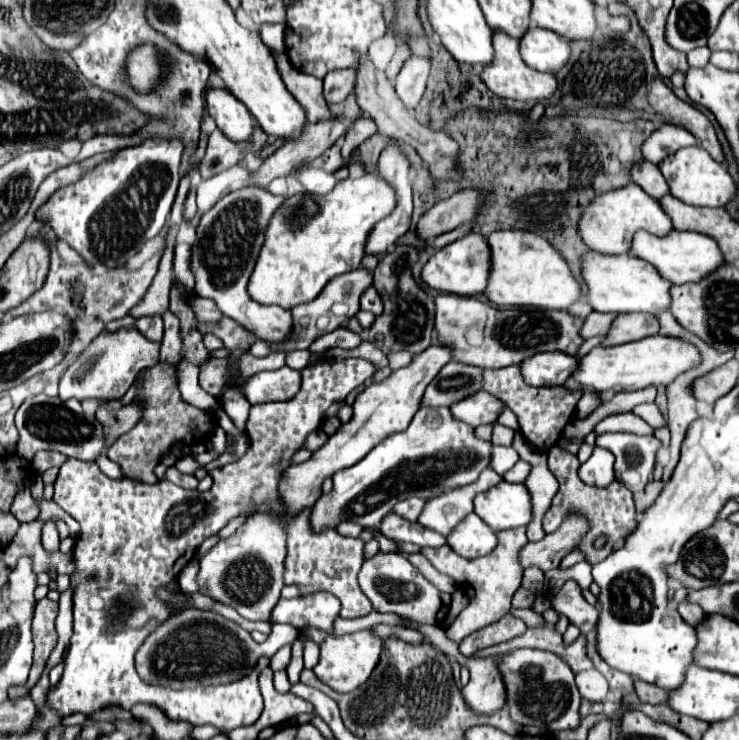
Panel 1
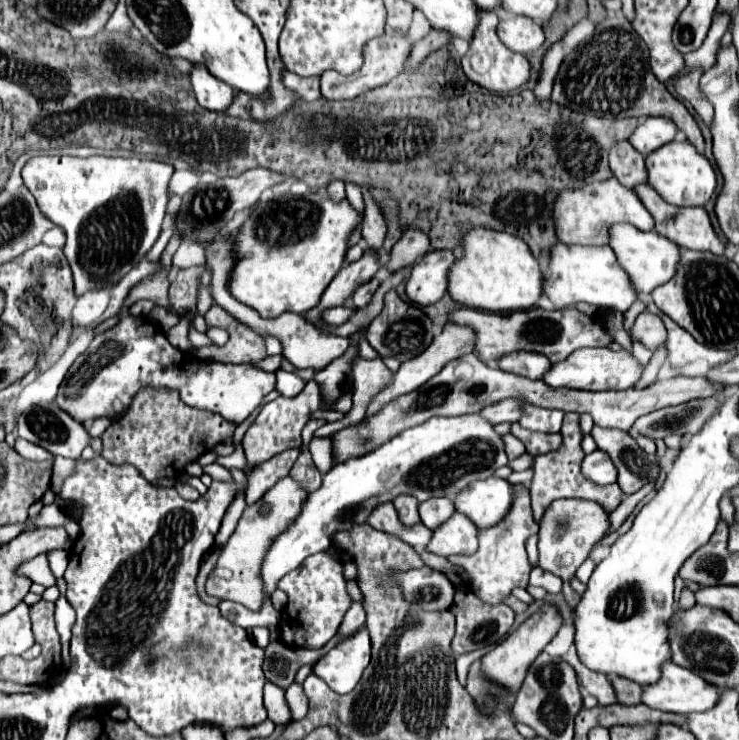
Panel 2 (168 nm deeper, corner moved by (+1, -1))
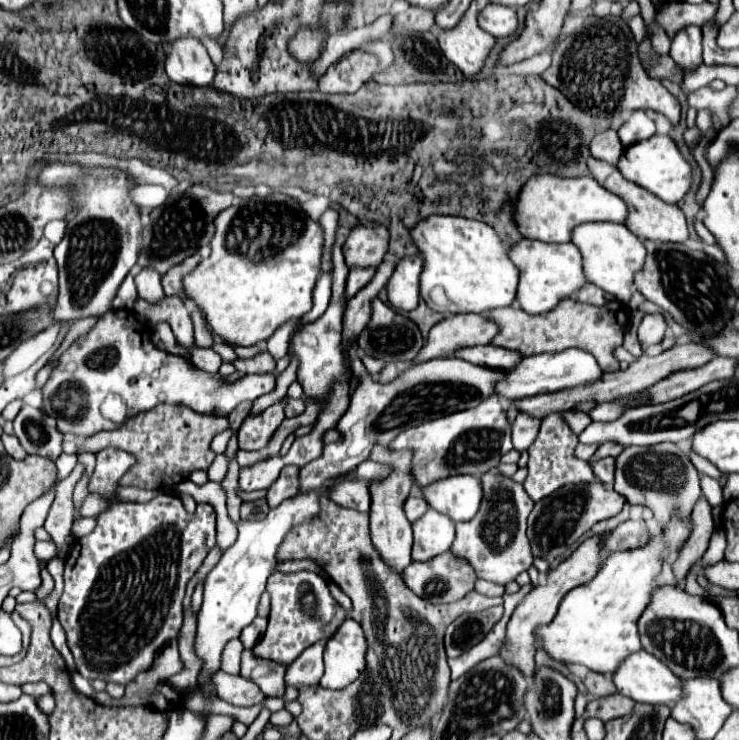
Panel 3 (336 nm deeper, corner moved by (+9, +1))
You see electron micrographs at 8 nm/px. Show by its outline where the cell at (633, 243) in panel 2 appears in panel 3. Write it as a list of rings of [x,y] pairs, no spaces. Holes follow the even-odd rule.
[[[581,223],[571,231],[571,243],[581,251],[587,281],[627,303],[635,291],[633,277],[645,261],[643,241],[629,233],[629,229],[621,223]]]

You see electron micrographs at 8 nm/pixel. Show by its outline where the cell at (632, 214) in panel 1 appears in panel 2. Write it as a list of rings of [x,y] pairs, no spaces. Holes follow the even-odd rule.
[[[615,177],[599,183],[591,183],[581,191],[565,191],[561,199],[557,199],[555,207],[557,219],[557,237],[567,245],[609,245],[609,227],[625,221],[635,225],[641,231],[653,231],[655,219],[645,209],[641,199],[633,189],[623,187]]]

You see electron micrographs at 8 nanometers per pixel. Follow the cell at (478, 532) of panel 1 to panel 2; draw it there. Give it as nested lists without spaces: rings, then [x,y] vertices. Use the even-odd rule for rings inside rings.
[[[455,513],[449,521],[437,527],[427,547],[427,551],[437,553],[441,557],[473,555],[473,551],[477,549],[479,549],[479,529],[467,515],[461,513]]]

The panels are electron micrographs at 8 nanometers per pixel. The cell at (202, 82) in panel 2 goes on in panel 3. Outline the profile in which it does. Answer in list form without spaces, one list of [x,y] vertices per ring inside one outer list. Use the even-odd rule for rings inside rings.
[[[179,37],[171,43],[171,49],[165,59],[165,71],[175,83],[191,85],[211,85],[215,77],[215,65],[195,37]]]

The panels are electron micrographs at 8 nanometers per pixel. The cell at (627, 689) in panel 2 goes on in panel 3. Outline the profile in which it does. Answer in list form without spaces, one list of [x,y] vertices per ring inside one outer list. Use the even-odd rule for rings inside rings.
[[[587,673],[583,683],[585,683],[587,693],[591,697],[605,697],[605,695],[617,691],[617,689],[613,689],[611,677],[609,675],[601,675],[601,673]]]

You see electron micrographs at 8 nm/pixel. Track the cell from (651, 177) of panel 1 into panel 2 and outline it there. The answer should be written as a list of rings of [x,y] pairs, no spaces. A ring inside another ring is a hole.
[[[621,141],[609,153],[609,165],[613,175],[629,189],[635,189],[641,183],[647,183],[645,157],[633,149],[629,141]]]

